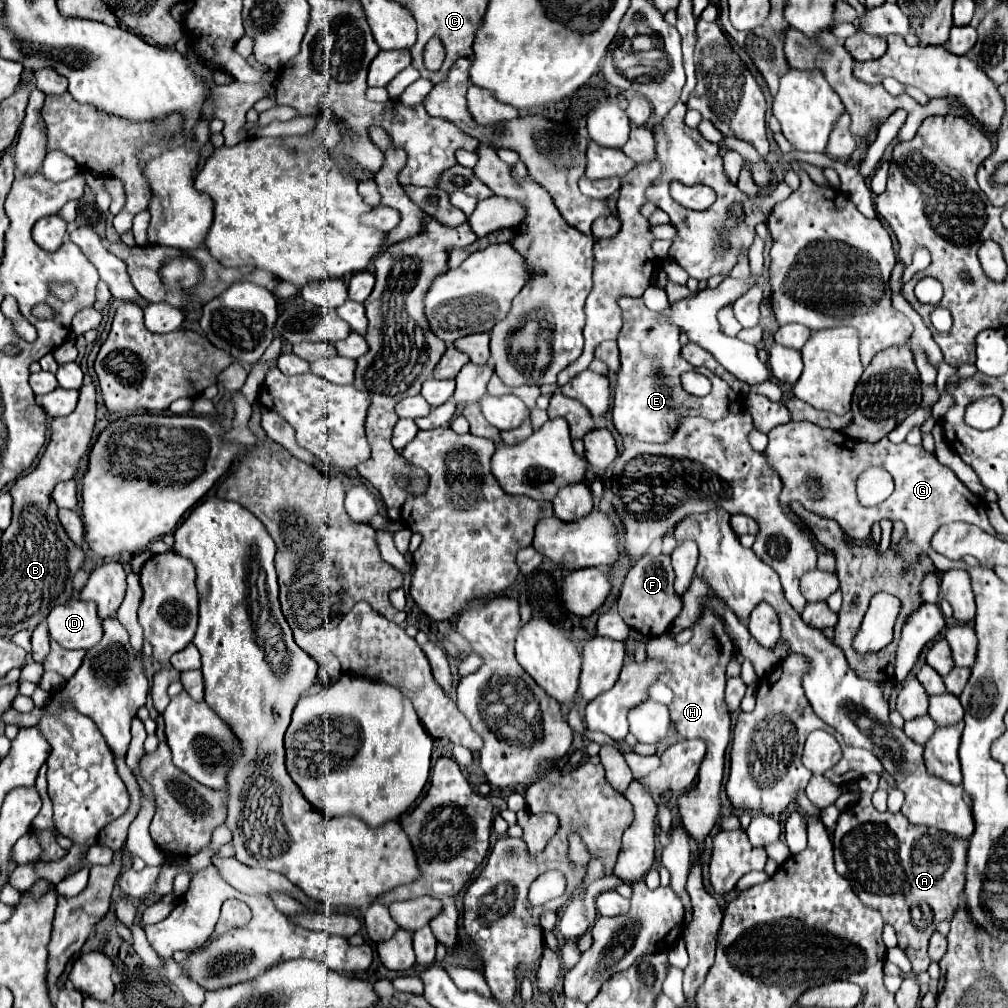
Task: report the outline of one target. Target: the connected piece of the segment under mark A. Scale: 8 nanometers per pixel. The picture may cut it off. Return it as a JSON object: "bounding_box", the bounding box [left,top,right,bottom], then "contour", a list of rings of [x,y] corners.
{"bounding_box":[833,795,967,973],"contour":[[[865,795],[839,815],[839,823],[833,833],[833,847],[835,847],[837,873],[849,879],[855,895],[865,905],[875,907],[883,915],[885,923],[895,927],[899,937],[899,947],[907,953],[909,961],[913,963],[913,973],[927,971],[931,963],[927,955],[929,937],[935,933],[941,917],[953,917],[959,905],[959,895],[965,885],[967,843],[935,827],[913,825],[901,813],[891,813],[891,811],[879,813],[877,809],[873,809],[869,795]]]}

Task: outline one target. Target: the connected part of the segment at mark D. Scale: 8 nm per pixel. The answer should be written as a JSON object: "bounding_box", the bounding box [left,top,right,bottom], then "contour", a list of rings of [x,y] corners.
{"bounding_box":[47,597,103,649],"contour":[[[71,597],[67,603],[51,609],[47,623],[49,635],[65,649],[93,649],[103,637],[101,619],[93,601]]]}

